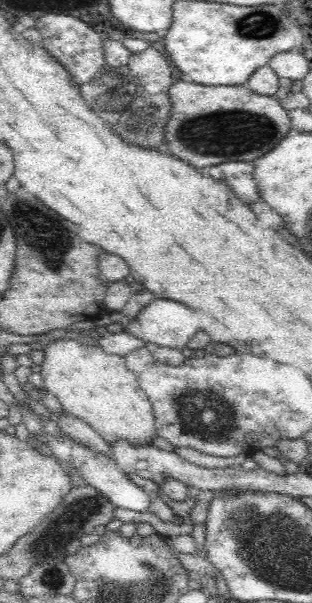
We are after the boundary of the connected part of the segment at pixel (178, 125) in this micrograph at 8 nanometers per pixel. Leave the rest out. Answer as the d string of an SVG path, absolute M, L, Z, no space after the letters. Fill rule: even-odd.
M177 81L171 83L167 89L171 115L165 121L165 137L163 145L177 155L179 159L189 161L191 165L205 168L224 162L245 162L257 160L267 151L271 151L279 141L292 129L287 110L278 102L277 98L269 95L259 95L246 84L237 86L208 86L199 83L185 83Z

